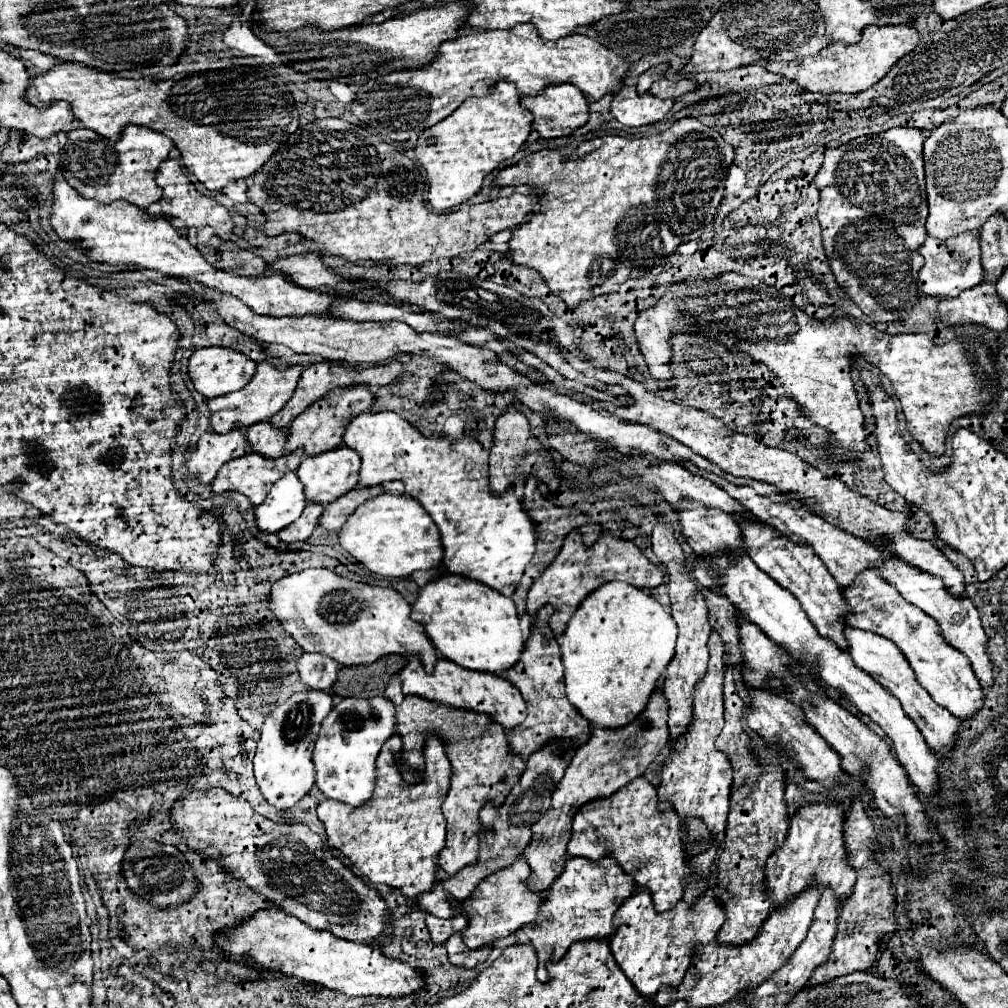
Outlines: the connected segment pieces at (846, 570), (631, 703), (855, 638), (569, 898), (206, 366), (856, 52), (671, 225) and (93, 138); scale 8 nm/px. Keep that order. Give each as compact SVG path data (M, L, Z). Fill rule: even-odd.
M691 469L691 473L699 473L699 475L707 477L707 479L719 481L719 485L723 485L727 489L727 493L731 493L731 497L739 497L739 501L743 501L743 505L747 505L747 509L751 509L763 523L773 525L775 529L779 529L779 533L789 537L793 543L811 547L815 551L815 555L825 563L829 573L835 577L839 587L851 585L851 581L855 579L857 573L861 573L863 569L869 569L871 561L879 561L879 551L871 543L867 543L867 541L863 541L859 537L851 537L851 533L827 523L823 517L819 517L815 513L767 501L767 497L755 493L751 487L739 487L739 485L727 483L727 481L723 481L723 477L711 477L711 473L703 473L703 471L697 471L697 469Z
M611 581L589 593L571 615L567 629L557 635L565 665L565 695L569 703L595 727L617 729L631 723L647 705L649 695L661 681L665 665L675 653L677 625L657 599L647 591L623 581Z
M845 627L845 639L847 639L847 653L851 655L853 663L859 669L867 671L877 683L887 687L901 701L903 711L919 727L919 731L923 733L923 737L925 737L925 741L927 741L927 745L931 749L935 749L939 753L947 753L953 747L953 743L955 743L955 735L959 731L959 719L953 717L941 705L937 705L933 701L933 697L919 685L911 665L903 657L903 653L899 653L899 649L893 645L893 641L877 637L877 633L851 629L851 627Z
M573 857L565 863L563 873L555 879L547 891L547 901L541 909L541 918L549 925L557 925L557 943L551 952L536 952L538 956L537 979L545 983L550 979L546 971L547 961L559 961L569 947L583 939L605 939L613 933L613 917L617 907L635 891L635 883L613 857L603 857L599 861Z
M205 347L205 349L195 351L189 357L189 377L195 385L195 389L201 395L205 395L207 399L243 389L253 379L255 369L257 369L257 363L253 359L249 359L245 353L229 349L229 347Z
M897 25L897 27L865 27L861 39L855 45L847 43L831 43L825 49L821 49L817 55L811 55L807 59L795 59L787 63L779 61L767 61L765 69L773 71L777 75L783 75L791 81L795 81L799 87L807 91L821 91L821 93L857 93L863 89L869 89L873 83L877 83L881 77L887 75L891 65L907 55L911 49L915 49L919 41L919 35L909 25Z
M683 117L677 119L669 129L665 129L663 133L651 135L651 137L619 137L619 135L607 135L601 137L601 143L595 151L583 155L583 157L575 157L575 159L565 159L559 151L555 149L541 149L537 153L529 153L523 157L523 161L527 161L527 157L531 157L531 181L519 181L519 183L539 183L539 187L545 191L545 195L541 197L541 209L535 213L535 221L525 221L521 227L517 227L513 231L513 239L509 241L509 251L511 251L511 259L519 265L527 265L533 267L541 273L541 277L545 279L547 287L551 289L553 295L561 297L571 309L575 309L579 303L589 301L597 295L603 293L613 293L619 289L619 285L631 277L643 277L645 273L649 273L653 267L663 265L667 261L667 257L675 251L675 247L679 243L685 241L693 241L699 239L703 229L713 221L719 201L723 197L723 189L725 189L725 177L729 173L729 167L733 163L733 147L723 141L723 137L711 129L705 127L701 121L693 119L693 117ZM681 151L687 151L687 157L681 157Z
M127 125L123 137L117 141L109 141L97 135L93 129L73 129L67 133L67 137L69 141L61 149L59 171L65 181L69 181L83 197L95 199L99 203L123 199L141 209L147 209L151 203L161 199L163 189L155 183L155 173L175 147L173 141L163 133Z

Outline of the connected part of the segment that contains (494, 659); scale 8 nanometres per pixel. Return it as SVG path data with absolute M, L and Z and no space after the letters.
M443 573L419 587L417 599L411 605L411 617L423 623L427 637L445 659L465 669L503 673L503 669L515 665L523 651L525 639L515 603L489 585L463 575Z

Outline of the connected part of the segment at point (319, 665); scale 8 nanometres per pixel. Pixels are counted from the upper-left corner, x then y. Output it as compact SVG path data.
M303 653L303 657L297 661L297 671L303 679L303 683L309 689L331 689L331 685L337 681L339 663L323 653Z

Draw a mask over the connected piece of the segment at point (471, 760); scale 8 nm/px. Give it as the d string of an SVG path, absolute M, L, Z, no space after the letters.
M393 677L385 689L385 695L395 703L397 709L397 727L395 733L403 739L403 761L405 767L401 767L403 777L407 781L407 741L415 741L413 733L435 733L443 737L447 743L447 757L453 767L451 775L451 787L445 797L445 819L447 819L447 843L443 851L439 853L439 867L455 875L467 865L473 865L479 857L479 845L481 841L491 841L489 833L481 827L479 811L485 803L493 803L495 807L501 807L505 797L511 793L515 781L519 781L525 763L523 759L513 753L507 745L505 731L499 723L491 721L489 715L467 711L467 709L455 709L449 705L441 705L437 701L429 701L419 695L403 695L399 691L399 679Z

